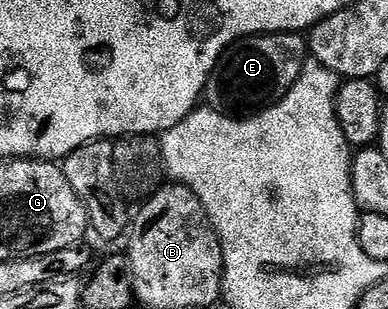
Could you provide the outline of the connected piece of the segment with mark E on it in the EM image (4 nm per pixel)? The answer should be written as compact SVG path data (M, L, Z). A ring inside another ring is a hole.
M266 32L263 36L248 36L244 40L235 40L220 55L214 70L209 74L203 99L207 107L214 112L221 112L223 116L247 118L255 116L257 112L265 112L292 89L294 82L298 82L309 56L307 39L294 32Z

